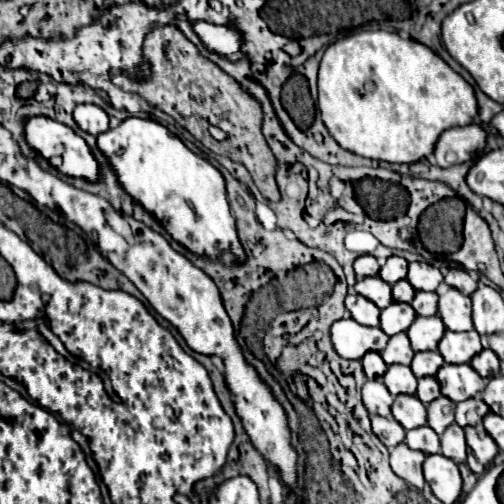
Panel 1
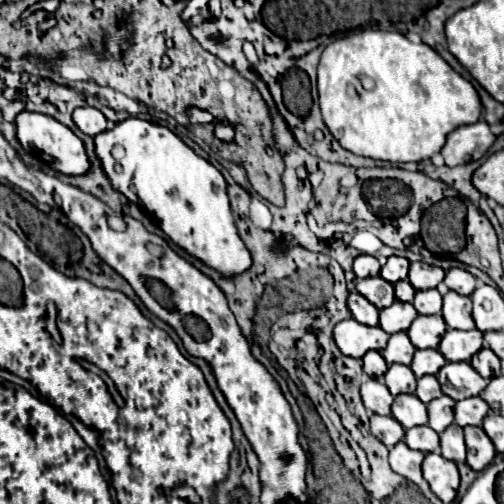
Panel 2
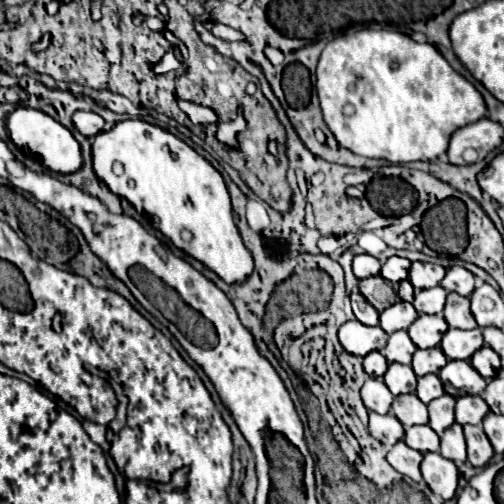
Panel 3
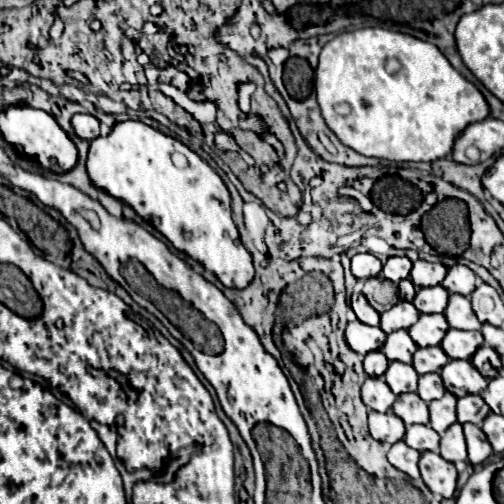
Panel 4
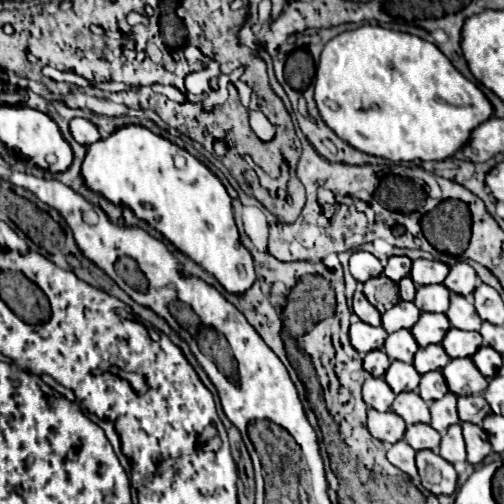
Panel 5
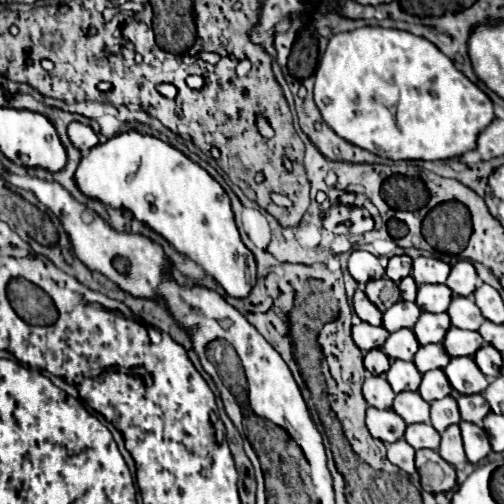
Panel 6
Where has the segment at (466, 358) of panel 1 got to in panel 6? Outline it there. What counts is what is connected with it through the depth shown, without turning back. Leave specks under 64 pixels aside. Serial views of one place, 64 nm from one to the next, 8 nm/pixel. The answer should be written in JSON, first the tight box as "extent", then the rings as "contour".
{"extent":[444,326,484,356],"contour":[[[454,326],[446,332],[446,338],[444,338],[444,348],[448,356],[474,356],[482,344],[484,340],[478,332],[460,330]]]}

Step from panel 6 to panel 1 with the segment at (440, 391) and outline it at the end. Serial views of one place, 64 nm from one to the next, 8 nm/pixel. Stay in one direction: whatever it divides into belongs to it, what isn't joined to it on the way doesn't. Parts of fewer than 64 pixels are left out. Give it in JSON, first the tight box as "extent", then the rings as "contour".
{"extent":[416,376,440,404],"contour":[[[424,376],[418,380],[418,392],[416,396],[420,398],[422,404],[430,404],[432,400],[440,398],[440,386],[434,376]]]}

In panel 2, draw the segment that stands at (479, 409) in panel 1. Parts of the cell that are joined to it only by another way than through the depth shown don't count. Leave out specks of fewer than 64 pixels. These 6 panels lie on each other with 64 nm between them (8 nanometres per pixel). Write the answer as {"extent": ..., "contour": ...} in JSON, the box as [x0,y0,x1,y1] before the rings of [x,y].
{"extent":[454,396,490,426],"contour":[[[478,396],[460,400],[456,402],[456,408],[454,408],[454,422],[458,426],[480,426],[488,410],[490,406]]]}

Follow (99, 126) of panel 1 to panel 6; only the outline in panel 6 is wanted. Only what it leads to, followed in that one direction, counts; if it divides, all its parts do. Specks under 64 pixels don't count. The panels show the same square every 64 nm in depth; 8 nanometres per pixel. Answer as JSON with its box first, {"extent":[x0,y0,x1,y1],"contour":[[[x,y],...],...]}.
{"extent":[68,122,98,152],"contour":[[[72,122],[72,124],[68,126],[68,136],[70,136],[72,144],[74,144],[80,152],[86,152],[86,150],[90,150],[92,146],[98,144],[96,132],[94,132],[88,124],[82,124],[82,122]]]}

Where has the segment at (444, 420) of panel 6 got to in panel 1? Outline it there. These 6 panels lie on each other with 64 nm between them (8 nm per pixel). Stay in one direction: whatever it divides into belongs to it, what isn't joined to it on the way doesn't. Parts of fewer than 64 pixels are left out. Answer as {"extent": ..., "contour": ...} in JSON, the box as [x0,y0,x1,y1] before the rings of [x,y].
{"extent":[426,396,456,434],"contour":[[[440,396],[440,398],[432,400],[426,406],[426,410],[428,410],[428,426],[436,434],[442,434],[454,422],[454,408],[456,408],[456,404],[452,400],[448,400],[446,396]]]}

